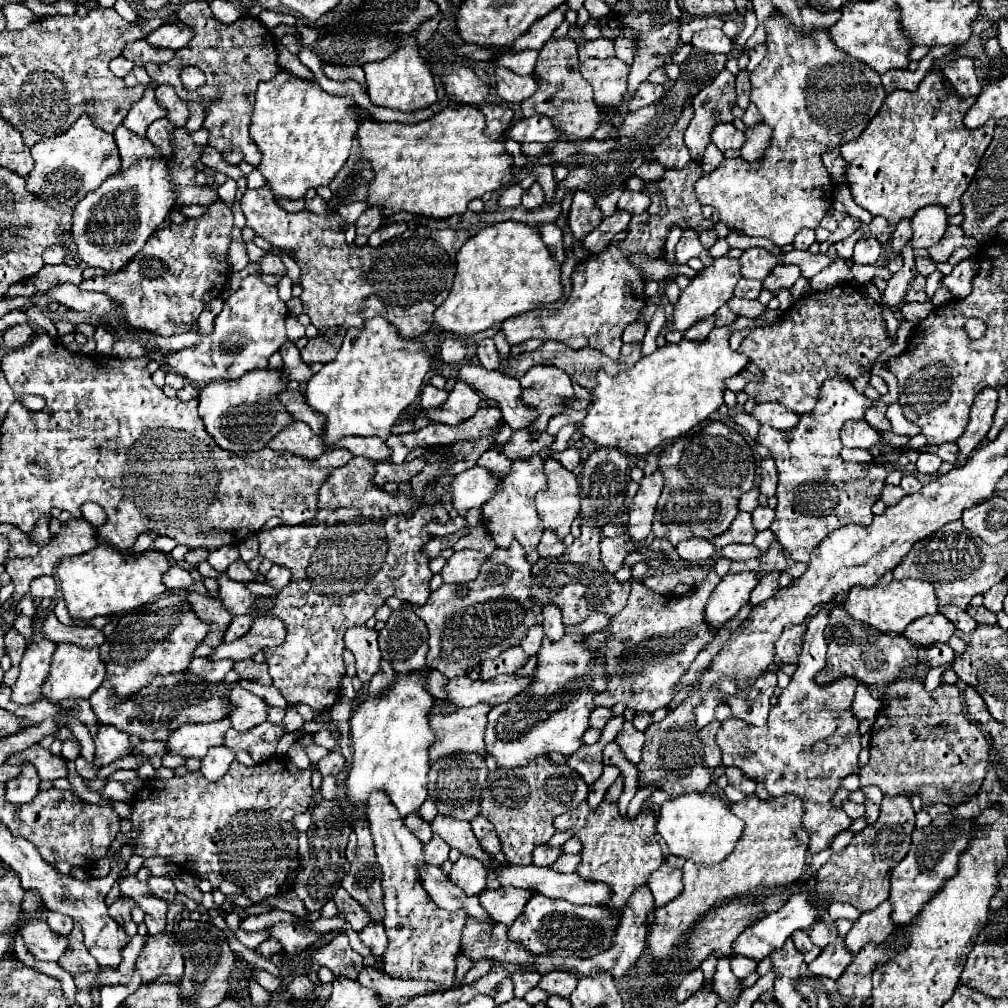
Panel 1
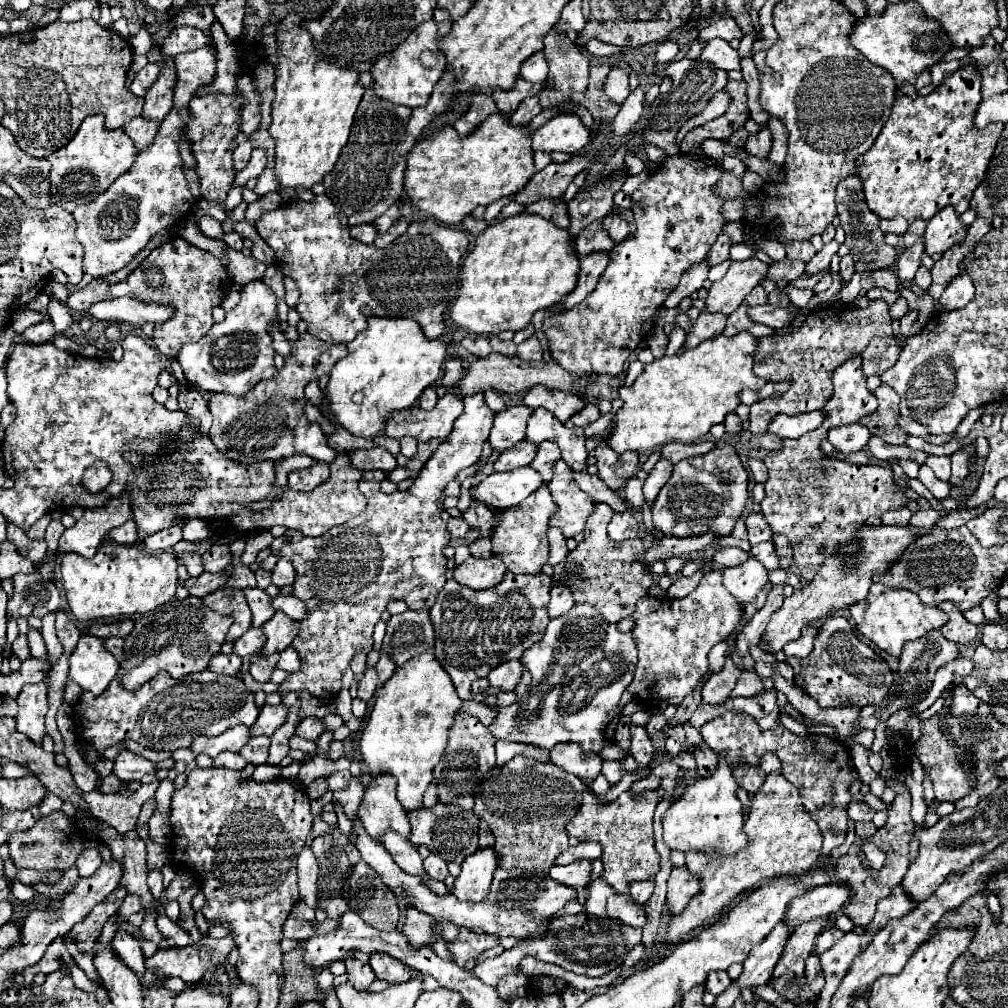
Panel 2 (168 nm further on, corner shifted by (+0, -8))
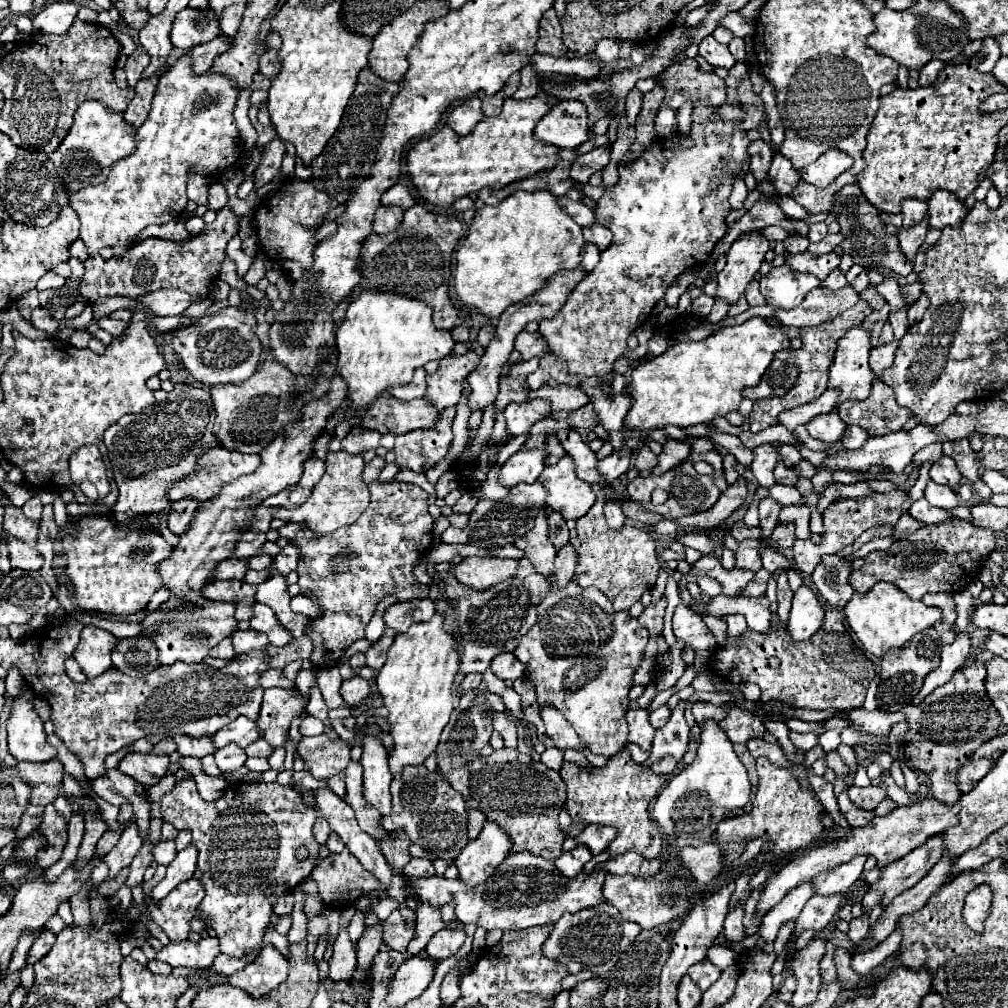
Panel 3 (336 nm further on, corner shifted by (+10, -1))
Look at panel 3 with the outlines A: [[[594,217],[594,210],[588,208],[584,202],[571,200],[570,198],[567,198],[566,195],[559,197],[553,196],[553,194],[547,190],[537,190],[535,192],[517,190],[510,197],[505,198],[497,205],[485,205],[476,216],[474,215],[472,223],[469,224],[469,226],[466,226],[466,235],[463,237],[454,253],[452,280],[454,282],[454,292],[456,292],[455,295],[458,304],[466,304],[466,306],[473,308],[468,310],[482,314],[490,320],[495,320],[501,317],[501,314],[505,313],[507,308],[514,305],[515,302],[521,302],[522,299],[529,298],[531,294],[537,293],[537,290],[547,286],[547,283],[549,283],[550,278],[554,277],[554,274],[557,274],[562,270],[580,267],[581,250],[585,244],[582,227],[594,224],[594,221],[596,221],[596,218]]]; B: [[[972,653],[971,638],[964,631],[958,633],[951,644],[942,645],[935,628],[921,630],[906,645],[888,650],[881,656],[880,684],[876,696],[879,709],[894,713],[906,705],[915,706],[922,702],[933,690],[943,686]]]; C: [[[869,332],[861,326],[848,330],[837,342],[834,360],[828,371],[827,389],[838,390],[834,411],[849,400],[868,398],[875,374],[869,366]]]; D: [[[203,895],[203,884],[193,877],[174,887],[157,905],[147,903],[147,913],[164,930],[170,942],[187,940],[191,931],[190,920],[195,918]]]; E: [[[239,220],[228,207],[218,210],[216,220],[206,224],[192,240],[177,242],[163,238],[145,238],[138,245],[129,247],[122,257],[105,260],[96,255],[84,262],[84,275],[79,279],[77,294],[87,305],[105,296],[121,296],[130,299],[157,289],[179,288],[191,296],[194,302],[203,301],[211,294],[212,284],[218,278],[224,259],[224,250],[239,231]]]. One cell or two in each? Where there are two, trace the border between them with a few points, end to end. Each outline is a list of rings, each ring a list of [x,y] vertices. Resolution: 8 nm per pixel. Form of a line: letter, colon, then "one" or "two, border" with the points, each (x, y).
A: two, border (557, 197), (555, 199), (556, 202), (581, 227)
B: two, border (942, 645), (939, 664), (924, 678), (923, 684), (909, 700), (909, 704)
C: one
D: one
E: one

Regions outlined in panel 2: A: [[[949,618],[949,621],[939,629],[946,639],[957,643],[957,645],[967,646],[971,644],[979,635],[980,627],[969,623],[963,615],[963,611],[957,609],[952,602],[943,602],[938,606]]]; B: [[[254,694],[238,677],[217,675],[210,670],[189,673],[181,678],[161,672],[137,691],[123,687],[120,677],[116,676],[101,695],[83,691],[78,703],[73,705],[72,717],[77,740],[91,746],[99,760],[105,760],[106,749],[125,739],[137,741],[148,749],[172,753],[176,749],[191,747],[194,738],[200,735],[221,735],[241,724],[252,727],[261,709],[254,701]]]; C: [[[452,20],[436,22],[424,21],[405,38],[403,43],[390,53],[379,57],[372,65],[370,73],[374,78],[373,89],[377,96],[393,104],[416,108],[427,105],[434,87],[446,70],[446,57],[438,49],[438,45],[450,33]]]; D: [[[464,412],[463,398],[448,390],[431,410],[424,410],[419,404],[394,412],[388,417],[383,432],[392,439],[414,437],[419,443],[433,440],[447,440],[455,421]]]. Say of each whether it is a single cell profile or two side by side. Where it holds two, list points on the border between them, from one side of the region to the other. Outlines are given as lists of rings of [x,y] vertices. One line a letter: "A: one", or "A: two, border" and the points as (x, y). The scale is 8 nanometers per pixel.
A: one
B: one
C: one
D: one

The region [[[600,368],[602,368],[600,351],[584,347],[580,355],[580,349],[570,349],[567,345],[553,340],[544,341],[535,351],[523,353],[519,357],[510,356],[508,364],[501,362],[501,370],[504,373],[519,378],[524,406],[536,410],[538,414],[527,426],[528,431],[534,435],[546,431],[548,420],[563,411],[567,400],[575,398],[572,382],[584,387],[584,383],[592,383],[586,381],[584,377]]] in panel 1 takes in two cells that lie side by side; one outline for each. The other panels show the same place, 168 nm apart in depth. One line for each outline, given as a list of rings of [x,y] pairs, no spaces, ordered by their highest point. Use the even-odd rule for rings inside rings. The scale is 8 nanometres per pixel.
[[[548,340],[542,342],[535,351],[523,353],[515,358],[510,356],[508,364],[501,362],[501,370],[509,376],[520,378],[536,365],[550,365],[562,369],[570,376],[571,382],[584,387],[584,383],[592,383],[584,377],[602,368],[602,353],[584,347],[580,355],[580,349],[570,349],[563,343]]]
[[[536,365],[528,369],[519,382],[524,406],[538,414],[527,426],[534,435],[546,431],[548,420],[563,411],[567,400],[575,398],[570,376],[550,365]]]

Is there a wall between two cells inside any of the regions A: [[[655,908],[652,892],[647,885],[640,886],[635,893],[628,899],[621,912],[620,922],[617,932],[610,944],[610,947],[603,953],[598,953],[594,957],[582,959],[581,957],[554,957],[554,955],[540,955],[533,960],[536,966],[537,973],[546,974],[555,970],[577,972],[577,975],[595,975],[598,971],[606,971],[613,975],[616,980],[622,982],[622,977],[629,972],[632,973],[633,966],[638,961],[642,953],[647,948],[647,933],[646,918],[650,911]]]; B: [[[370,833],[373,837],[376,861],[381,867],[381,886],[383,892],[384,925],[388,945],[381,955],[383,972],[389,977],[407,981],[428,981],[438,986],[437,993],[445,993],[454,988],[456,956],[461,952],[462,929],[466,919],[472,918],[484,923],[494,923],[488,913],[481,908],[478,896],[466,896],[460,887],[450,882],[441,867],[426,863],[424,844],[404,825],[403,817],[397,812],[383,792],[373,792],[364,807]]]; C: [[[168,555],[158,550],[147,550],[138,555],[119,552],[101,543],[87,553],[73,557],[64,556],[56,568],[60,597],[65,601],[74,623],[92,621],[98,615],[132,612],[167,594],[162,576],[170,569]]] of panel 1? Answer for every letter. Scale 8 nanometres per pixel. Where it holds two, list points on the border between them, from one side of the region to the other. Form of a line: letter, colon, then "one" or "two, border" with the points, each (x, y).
A: one
B: two, border (427, 865), (418, 873), (427, 894), (440, 907), (451, 911), (462, 911), (467, 916)
C: one

